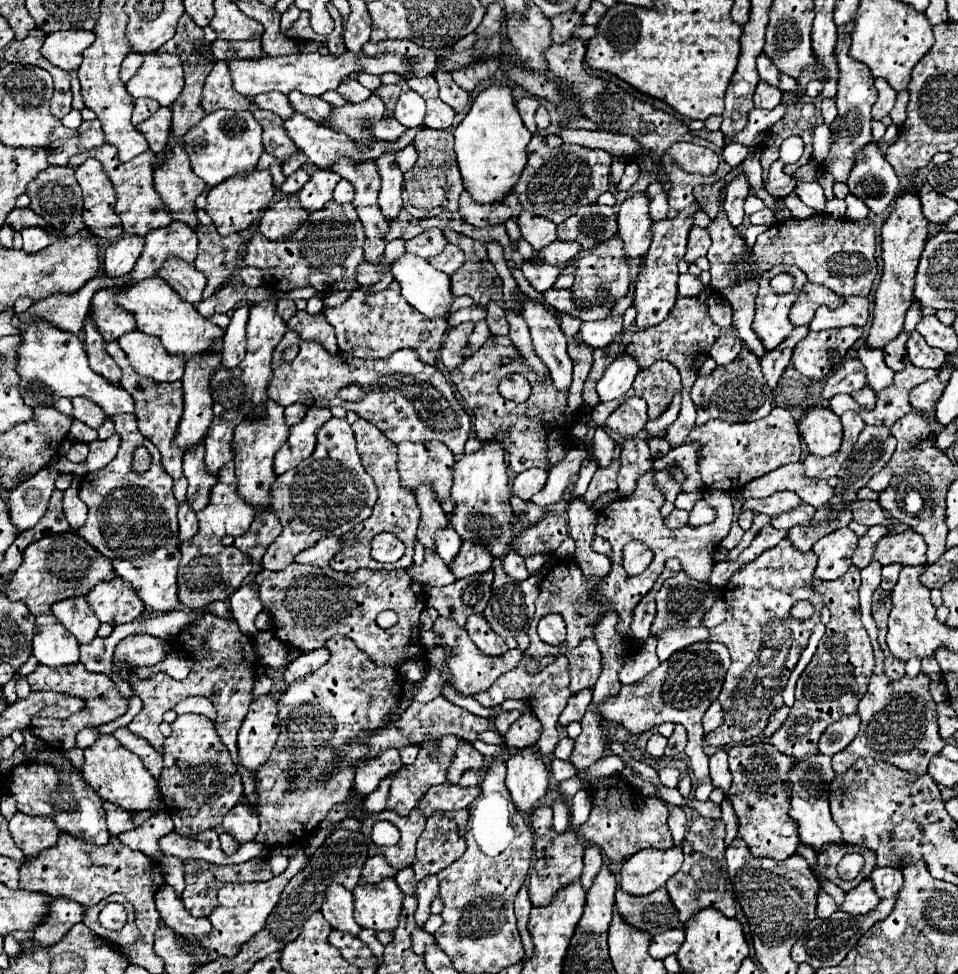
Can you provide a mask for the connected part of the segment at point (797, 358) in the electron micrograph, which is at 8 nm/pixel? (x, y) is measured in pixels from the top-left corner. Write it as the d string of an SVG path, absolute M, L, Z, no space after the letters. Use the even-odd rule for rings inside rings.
M859 327L827 329L819 333L809 331L809 335L795 345L791 363L805 377L823 379L847 355L859 337Z

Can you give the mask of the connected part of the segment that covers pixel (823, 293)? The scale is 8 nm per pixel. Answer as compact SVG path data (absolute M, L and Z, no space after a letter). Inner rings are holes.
M805 283L789 311L789 321L793 325L809 325L817 307L821 307L821 305L839 307L841 303L843 303L843 299L839 295L835 295L833 291L829 291L827 287L817 285L817 283Z

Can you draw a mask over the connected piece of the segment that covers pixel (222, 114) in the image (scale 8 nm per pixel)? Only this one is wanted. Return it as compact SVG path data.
M219 109L207 113L195 127L191 127L185 133L183 141L185 141L185 151L191 159L191 169L209 187L215 187L233 175L251 173L257 167L261 153L265 151L261 143L261 125L253 119L251 111Z

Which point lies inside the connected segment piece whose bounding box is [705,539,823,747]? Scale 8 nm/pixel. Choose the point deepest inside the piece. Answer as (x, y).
(764, 641)

